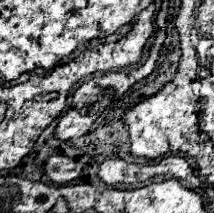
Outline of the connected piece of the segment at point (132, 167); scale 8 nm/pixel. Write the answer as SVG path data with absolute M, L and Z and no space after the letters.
M107 158L101 162L97 176L109 186L115 186L121 182L125 182L125 184L145 182L145 180L155 178L155 162L153 162L153 166L151 164L139 166L133 162L125 162L121 158Z

